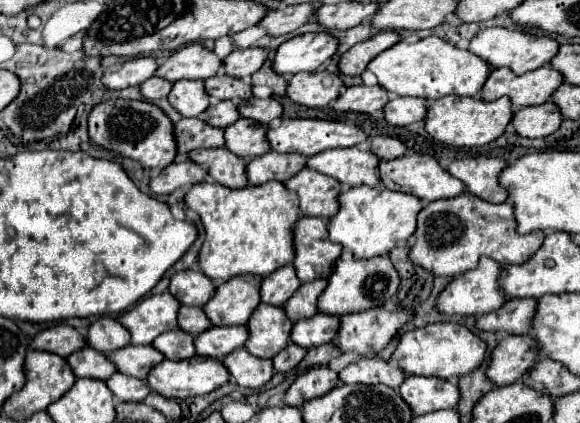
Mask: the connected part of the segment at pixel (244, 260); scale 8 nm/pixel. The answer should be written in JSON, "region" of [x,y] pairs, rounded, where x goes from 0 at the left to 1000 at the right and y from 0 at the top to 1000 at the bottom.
{"region":[[[345,430],[321,454],[317,478],[348,520],[355,567],[341,596],[341,624],[362,662],[390,667],[414,648],[459,652],[503,619],[503,534],[517,506],[510,506],[510,468],[483,430],[414,449]]]}

